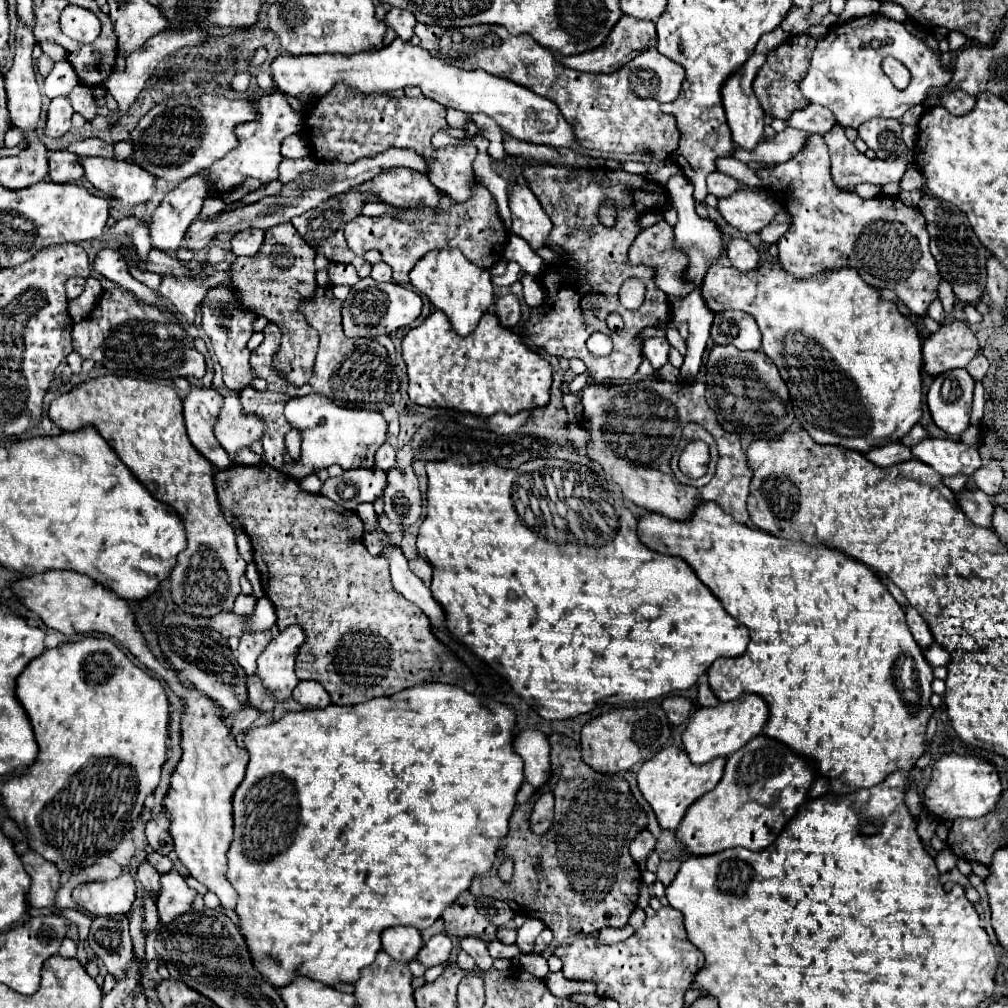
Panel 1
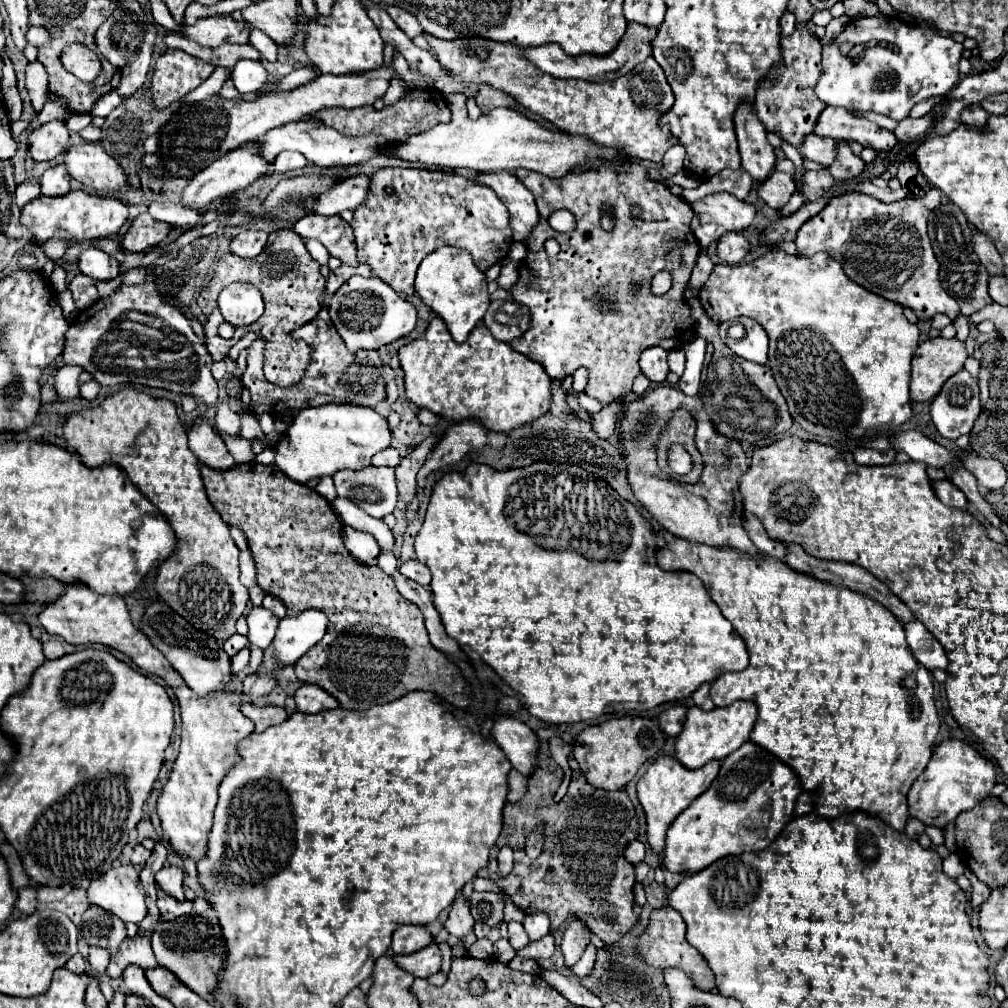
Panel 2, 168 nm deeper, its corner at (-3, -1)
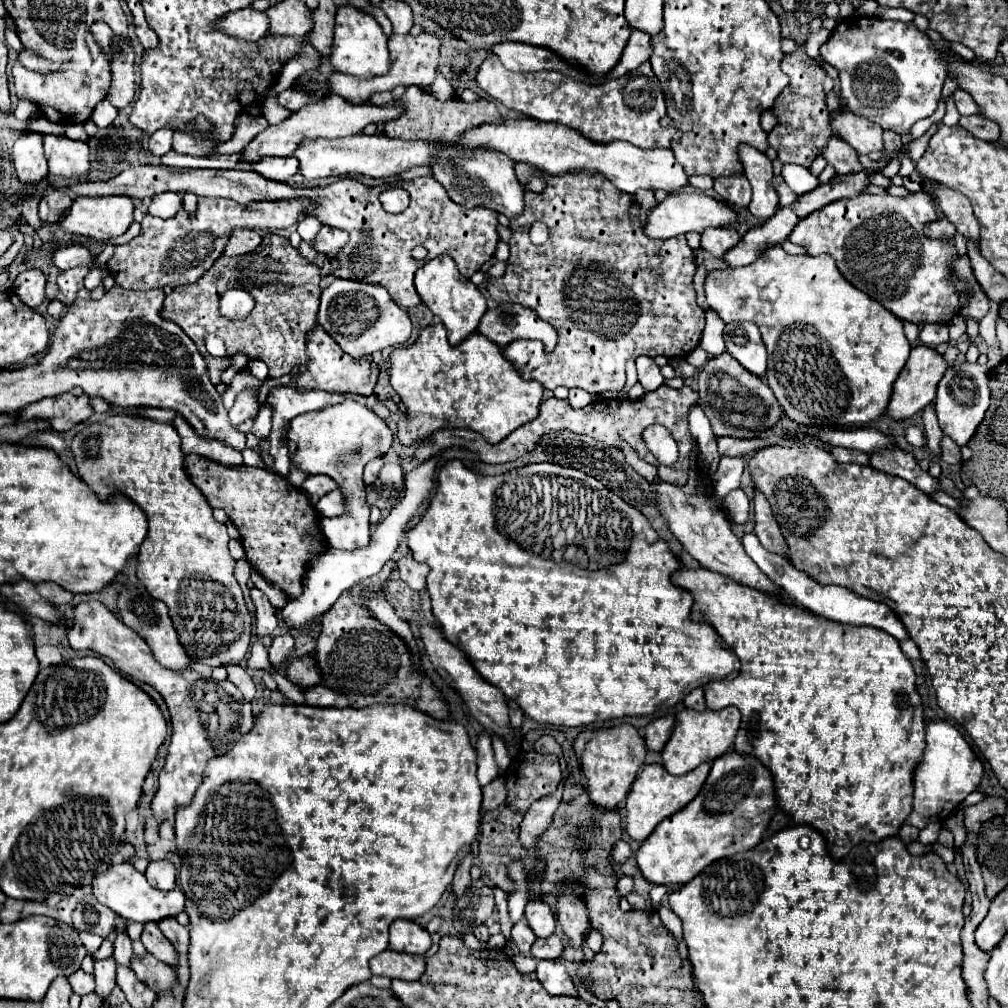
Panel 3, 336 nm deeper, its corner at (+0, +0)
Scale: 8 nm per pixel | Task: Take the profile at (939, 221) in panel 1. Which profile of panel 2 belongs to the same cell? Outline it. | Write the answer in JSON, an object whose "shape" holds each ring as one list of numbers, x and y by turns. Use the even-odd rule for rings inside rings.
{"shape":[[944,202,928,218,928,234,932,240,934,254,940,262,942,288,960,304,962,316,970,318,970,314,992,304,992,298,988,294,988,278,990,276,984,270,984,266,980,264,980,260,976,260,976,254,972,252,972,226,966,220,964,212,956,204]]}

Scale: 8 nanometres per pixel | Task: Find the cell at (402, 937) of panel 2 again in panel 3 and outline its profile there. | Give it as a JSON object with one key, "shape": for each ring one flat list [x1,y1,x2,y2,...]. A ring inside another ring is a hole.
{"shape":[[397,919,391,925,389,949,401,951,401,953,423,955,429,947,431,947,431,935,421,925,417,925,415,921]]}

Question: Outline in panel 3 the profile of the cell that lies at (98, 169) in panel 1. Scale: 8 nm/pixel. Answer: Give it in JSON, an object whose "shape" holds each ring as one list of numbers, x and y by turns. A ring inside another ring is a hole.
{"shape":[[45,135,45,157,49,161,49,173,59,177,83,177,89,175,91,151,85,141,73,141,65,135]]}

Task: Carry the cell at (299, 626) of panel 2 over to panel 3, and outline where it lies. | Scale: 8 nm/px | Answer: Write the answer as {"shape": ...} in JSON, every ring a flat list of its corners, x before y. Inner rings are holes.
{"shape":[[431,457,425,463,421,463,419,467,415,467,413,471,407,473,405,477,405,493,403,499,391,509,391,513,373,529,371,541,365,549,361,551,339,551,339,549,327,549,327,553,315,557,309,563,309,569,305,573,305,581,303,581,303,595,289,601,283,609,281,609,281,617,285,621,285,625,289,629,297,629,299,633,307,633,311,629,311,623,321,617,325,611,329,611,329,607,337,601,337,597,363,583,365,579,373,577,375,573,381,571,381,567,393,557,393,553,399,547,399,541,403,535,407,535,409,531,409,523,411,519,417,515,419,507,425,503,425,499,429,497,431,489,433,489,433,473,439,465,439,457]]}

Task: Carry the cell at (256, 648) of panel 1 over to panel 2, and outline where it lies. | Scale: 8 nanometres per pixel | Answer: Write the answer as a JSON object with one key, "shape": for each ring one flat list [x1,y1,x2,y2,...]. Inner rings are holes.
{"shape":[[256,606,250,610,248,620,248,642,266,650,276,634,278,628,278,616,262,606]]}

